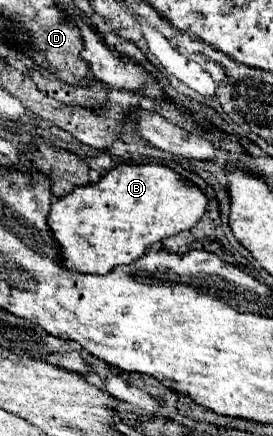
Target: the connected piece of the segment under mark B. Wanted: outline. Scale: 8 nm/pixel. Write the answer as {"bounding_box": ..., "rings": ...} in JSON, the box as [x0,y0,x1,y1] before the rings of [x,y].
{"bounding_box":[48,164,208,274],"rings":[[[120,164],[98,184],[78,186],[58,198],[48,226],[60,244],[62,264],[72,272],[108,274],[118,264],[132,264],[152,244],[190,230],[204,214],[208,198],[178,172],[162,164]]]}

